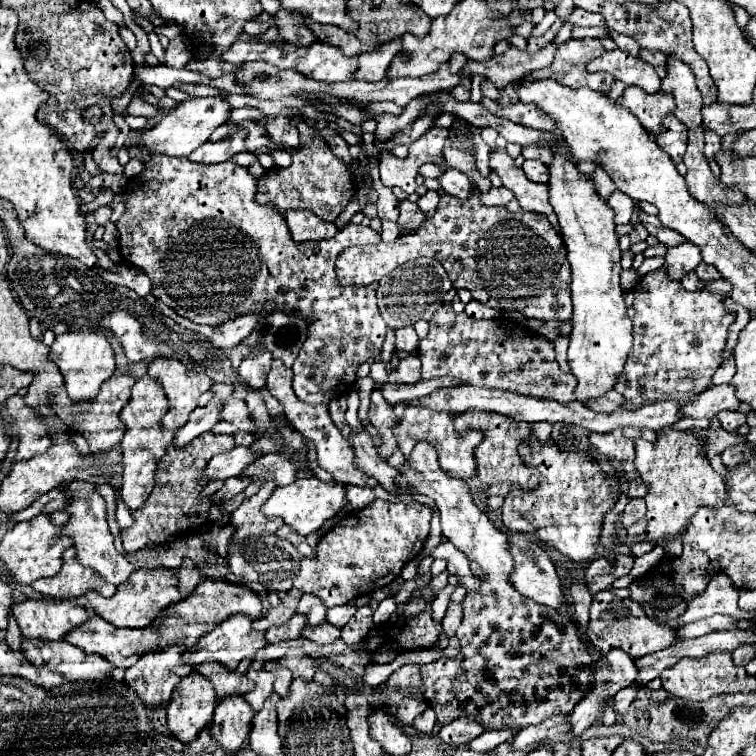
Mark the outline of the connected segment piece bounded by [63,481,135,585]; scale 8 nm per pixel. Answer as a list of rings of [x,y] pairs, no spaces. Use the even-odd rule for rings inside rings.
[[[73,481],[69,485],[63,485],[63,489],[71,497],[71,503],[67,507],[67,511],[71,513],[71,521],[67,525],[63,525],[63,531],[67,535],[71,535],[73,541],[75,541],[73,547],[77,549],[77,559],[85,567],[95,569],[105,581],[109,581],[113,585],[125,583],[129,579],[129,575],[135,571],[135,565],[131,561],[127,561],[123,555],[119,555],[115,545],[113,545],[113,535],[107,527],[103,497],[97,495],[95,485],[87,483],[87,481]]]

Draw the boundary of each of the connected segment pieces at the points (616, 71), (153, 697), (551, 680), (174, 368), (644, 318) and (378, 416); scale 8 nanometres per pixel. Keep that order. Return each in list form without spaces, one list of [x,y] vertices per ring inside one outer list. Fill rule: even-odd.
[[[613,49],[605,51],[601,57],[595,57],[587,63],[587,71],[605,71],[611,73],[615,79],[623,81],[625,85],[639,85],[647,93],[657,93],[661,89],[661,79],[655,69],[639,57],[633,57],[627,51]]]
[[[171,645],[171,649],[159,649],[159,653],[145,653],[133,667],[125,671],[127,685],[137,691],[149,709],[165,707],[179,681],[185,675],[191,675],[193,669],[181,665],[183,651],[185,649],[179,649],[179,645]]]
[[[425,441],[415,445],[411,457],[399,469],[399,483],[407,483],[417,489],[417,493],[435,499],[443,535],[487,573],[487,577],[481,579],[481,591],[467,593],[463,601],[463,623],[457,629],[457,639],[465,653],[461,675],[457,677],[463,715],[485,725],[485,729],[513,725],[521,729],[555,713],[571,713],[585,691],[589,691],[589,683],[581,683],[577,675],[571,675],[571,659],[591,659],[577,623],[511,589],[507,577],[513,571],[513,557],[507,535],[473,503],[467,483],[447,475],[439,467],[437,453],[431,445]]]
[[[175,357],[155,359],[147,373],[163,383],[165,395],[171,409],[163,417],[163,429],[177,431],[185,425],[191,411],[199,407],[199,397],[213,385],[213,381],[195,369],[193,375],[187,373],[187,367]]]
[[[661,267],[657,271],[647,273],[635,287],[635,303],[627,309],[629,319],[633,321],[633,349],[631,357],[627,357],[627,365],[615,381],[615,391],[621,393],[627,401],[627,409],[639,409],[641,405],[649,405],[655,401],[693,401],[699,393],[703,393],[719,367],[721,349],[727,343],[727,327],[733,323],[735,313],[725,309],[725,295],[711,291],[695,291],[687,293],[679,281],[671,281],[667,271]],[[691,381],[691,393],[681,393],[679,383]]]
[[[377,385],[371,393],[371,407],[369,407],[369,421],[373,427],[379,429],[381,433],[381,449],[379,455],[381,459],[387,459],[395,449],[397,449],[397,441],[393,437],[393,427],[399,423],[397,415],[393,413],[393,403],[389,403],[383,395],[381,395],[381,385]]]

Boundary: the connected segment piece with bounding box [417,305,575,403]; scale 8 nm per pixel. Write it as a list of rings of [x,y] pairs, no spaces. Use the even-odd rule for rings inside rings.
[[[449,305],[439,307],[435,311],[435,317],[429,321],[429,335],[419,341],[417,355],[423,363],[423,379],[433,377],[455,377],[467,385],[479,385],[479,387],[499,387],[499,389],[511,389],[515,393],[527,393],[533,397],[545,397],[559,403],[569,403],[575,399],[575,377],[571,373],[563,373],[555,361],[555,349],[553,343],[547,339],[541,339],[533,335],[533,331],[527,331],[527,327],[519,325],[517,321],[509,321],[503,317],[489,319],[489,321],[475,321],[467,317],[467,313],[455,313]]]

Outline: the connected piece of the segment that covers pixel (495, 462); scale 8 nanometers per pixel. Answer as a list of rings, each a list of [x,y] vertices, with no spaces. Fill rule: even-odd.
[[[479,413],[479,415],[473,415],[469,419],[469,423],[475,427],[481,427],[483,435],[485,435],[485,439],[473,451],[481,483],[493,485],[499,481],[510,481],[513,484],[515,481],[519,481],[525,491],[537,488],[538,478],[529,468],[525,467],[523,459],[517,455],[519,443],[531,435],[531,425],[527,425],[523,421],[513,421],[513,419],[499,415],[499,413]]]

